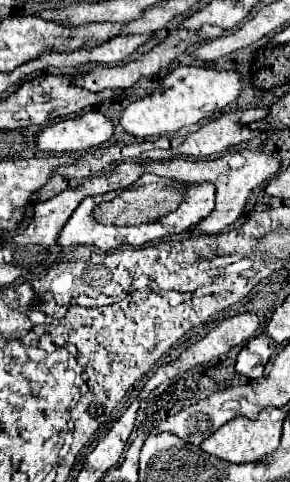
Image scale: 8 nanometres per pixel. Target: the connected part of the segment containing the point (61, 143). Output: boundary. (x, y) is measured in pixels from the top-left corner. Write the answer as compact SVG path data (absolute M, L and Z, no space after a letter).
M88 111L72 119L58 121L36 137L38 147L48 153L76 153L82 149L96 147L114 135L114 123L98 113Z

